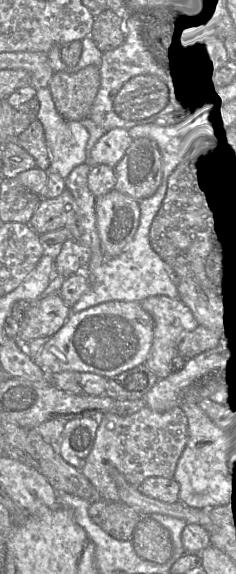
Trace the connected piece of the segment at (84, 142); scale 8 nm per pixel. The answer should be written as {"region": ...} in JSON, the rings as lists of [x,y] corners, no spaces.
{"region":[[[49,87],[37,89],[36,97],[39,101],[37,119],[44,127],[45,141],[49,152],[50,166],[46,171],[58,173],[63,179],[66,179],[71,171],[82,163],[88,163],[90,167],[95,166],[91,150],[106,130],[98,126],[90,117],[81,121],[65,120],[56,110]]]}

